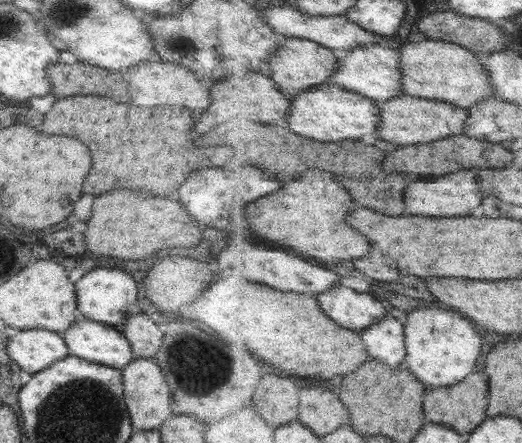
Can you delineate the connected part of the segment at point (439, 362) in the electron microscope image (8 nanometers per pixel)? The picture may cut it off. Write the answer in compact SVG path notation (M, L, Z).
M420 308L406 316L405 335L407 336L407 358L405 362L408 369L412 370L426 386L451 387L454 383L462 382L478 364L478 356L482 354L482 338L472 326L472 322L460 314L450 310L432 310L432 308Z

